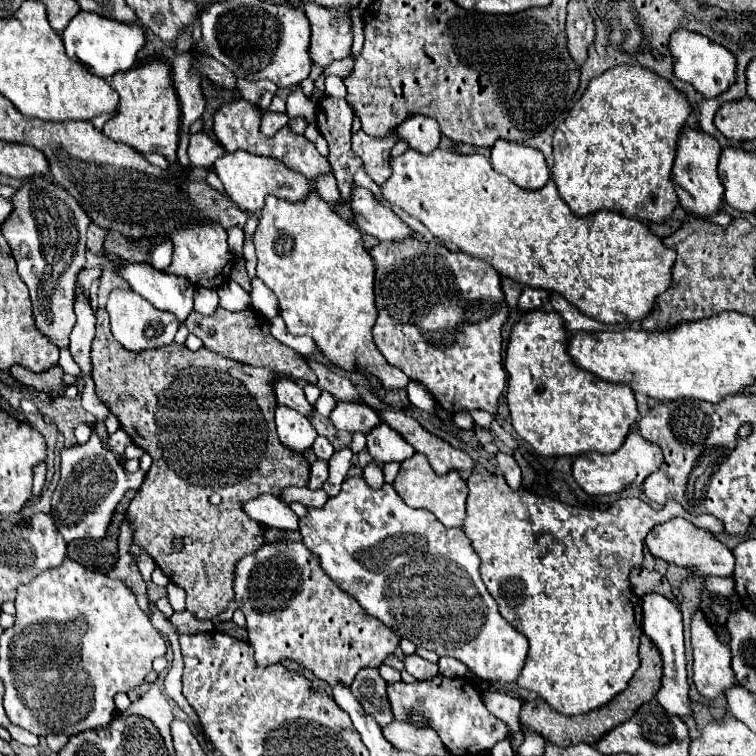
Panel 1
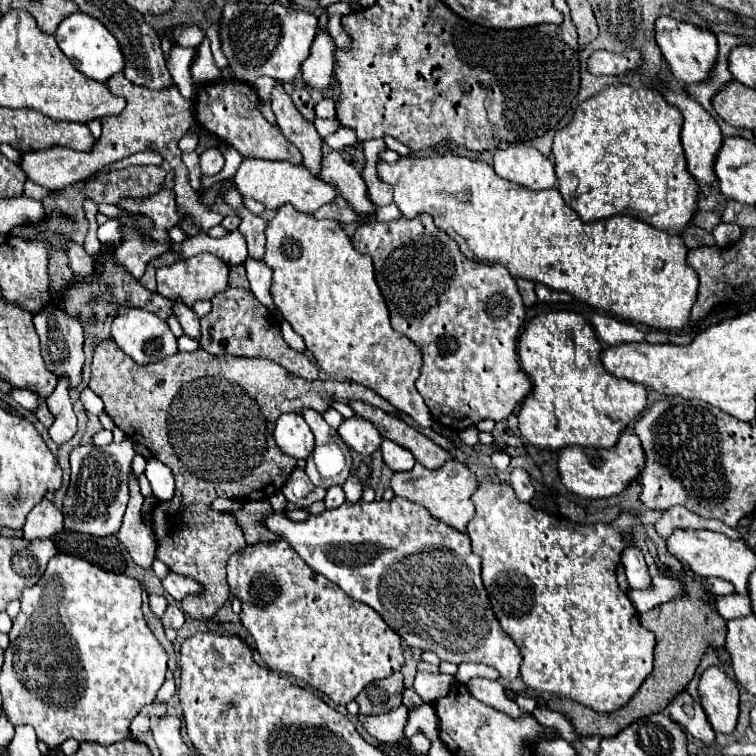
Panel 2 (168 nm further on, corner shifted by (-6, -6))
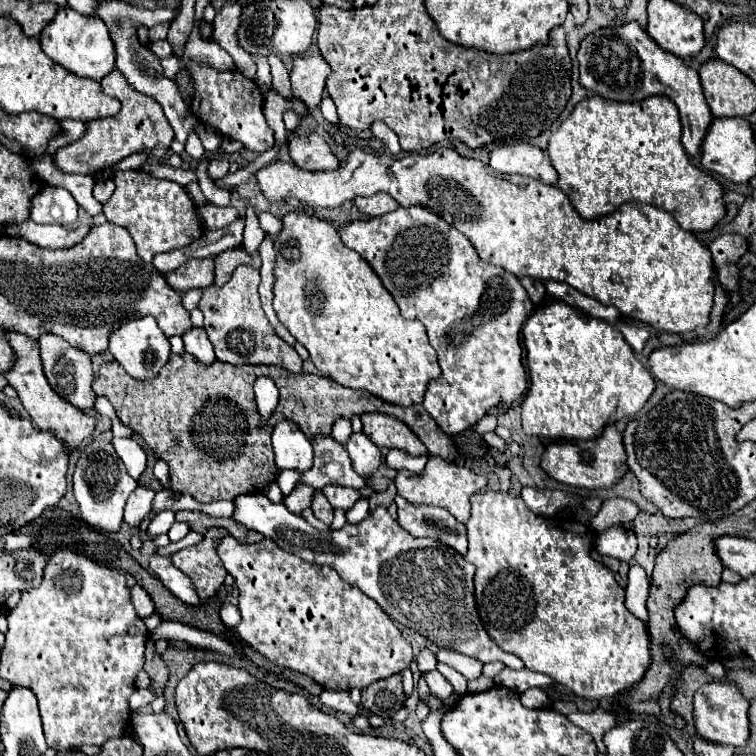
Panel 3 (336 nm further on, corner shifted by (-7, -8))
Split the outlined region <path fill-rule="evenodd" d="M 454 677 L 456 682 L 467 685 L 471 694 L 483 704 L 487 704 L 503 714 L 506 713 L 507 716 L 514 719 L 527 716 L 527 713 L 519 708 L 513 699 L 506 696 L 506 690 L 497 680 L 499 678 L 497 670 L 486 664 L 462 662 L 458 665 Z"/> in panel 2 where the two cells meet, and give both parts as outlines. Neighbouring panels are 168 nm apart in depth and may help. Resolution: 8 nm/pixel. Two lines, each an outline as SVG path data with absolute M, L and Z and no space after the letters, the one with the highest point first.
M462 662L458 665L454 677L456 682L467 685L473 678L497 680L499 678L499 674L497 673L497 670L486 666L486 664Z
M473 678L468 682L467 688L477 700L499 712L503 712L503 714L506 713L509 717L519 719L527 716L527 713L519 708L513 699L506 696L506 690L503 689L504 687L498 680Z

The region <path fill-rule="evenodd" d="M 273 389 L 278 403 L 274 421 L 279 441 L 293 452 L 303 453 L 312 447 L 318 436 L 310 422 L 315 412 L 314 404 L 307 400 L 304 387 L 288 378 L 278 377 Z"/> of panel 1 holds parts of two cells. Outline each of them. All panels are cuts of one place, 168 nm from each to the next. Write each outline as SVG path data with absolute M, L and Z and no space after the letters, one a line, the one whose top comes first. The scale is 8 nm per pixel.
M278 377L278 380L273 382L273 389L278 404L294 408L294 410L307 418L314 414L314 404L310 404L307 400L304 387L298 386L297 383L288 378Z
M281 404L277 405L274 418L281 444L284 444L295 453L303 453L307 448L312 447L318 434L310 422L310 418L301 415L294 408Z

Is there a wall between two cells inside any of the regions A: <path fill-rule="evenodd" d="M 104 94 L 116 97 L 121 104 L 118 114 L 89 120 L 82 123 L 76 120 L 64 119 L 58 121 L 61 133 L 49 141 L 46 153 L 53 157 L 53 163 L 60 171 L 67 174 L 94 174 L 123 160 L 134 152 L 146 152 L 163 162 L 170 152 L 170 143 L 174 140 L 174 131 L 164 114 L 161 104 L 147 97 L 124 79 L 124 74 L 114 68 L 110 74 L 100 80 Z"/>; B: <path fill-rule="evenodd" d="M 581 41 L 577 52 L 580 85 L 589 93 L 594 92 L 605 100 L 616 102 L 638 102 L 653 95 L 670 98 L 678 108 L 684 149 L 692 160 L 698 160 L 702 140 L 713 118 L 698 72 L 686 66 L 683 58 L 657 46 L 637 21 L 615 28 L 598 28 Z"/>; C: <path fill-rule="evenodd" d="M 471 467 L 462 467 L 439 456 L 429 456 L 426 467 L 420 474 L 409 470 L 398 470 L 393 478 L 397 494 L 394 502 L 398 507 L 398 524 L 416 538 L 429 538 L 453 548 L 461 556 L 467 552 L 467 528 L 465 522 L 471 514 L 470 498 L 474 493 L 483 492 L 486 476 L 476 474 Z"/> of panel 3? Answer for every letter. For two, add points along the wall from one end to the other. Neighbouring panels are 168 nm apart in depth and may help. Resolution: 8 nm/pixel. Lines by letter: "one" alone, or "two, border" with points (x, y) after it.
A: two, border (85, 123), (82, 134), (73, 141), (63, 145), (53, 157)
B: one
C: two, border (397, 493), (412, 503), (434, 504), (444, 507), (459, 521), (464, 523)

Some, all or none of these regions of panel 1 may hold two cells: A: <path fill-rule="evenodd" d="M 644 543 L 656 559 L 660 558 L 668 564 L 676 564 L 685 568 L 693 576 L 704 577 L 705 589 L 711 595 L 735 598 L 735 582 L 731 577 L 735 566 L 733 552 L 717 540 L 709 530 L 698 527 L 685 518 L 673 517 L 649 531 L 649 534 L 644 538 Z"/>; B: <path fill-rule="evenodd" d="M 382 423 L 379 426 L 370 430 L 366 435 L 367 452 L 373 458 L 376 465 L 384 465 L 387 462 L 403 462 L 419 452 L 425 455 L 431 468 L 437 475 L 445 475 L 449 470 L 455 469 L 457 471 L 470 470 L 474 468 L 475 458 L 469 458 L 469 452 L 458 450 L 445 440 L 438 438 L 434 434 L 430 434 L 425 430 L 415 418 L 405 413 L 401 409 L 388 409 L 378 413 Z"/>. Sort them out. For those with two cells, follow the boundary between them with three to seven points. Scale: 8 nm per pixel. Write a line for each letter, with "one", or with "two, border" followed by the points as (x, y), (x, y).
A: two, border (703, 576), (711, 574), (730, 576)
B: two, border (382, 422), (384, 421), (416, 450)

